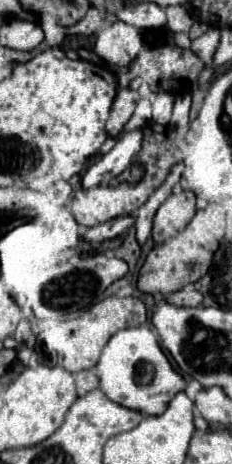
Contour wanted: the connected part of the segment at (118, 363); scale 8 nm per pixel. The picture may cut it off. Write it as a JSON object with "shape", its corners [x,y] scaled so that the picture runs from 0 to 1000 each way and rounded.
{"shape":[[[634,700],[522,709],[470,731],[418,782],[418,813],[435,821],[435,843],[478,864],[625,894],[703,890],[746,851],[797,838],[789,813],[737,791],[677,739],[677,726]]]}

